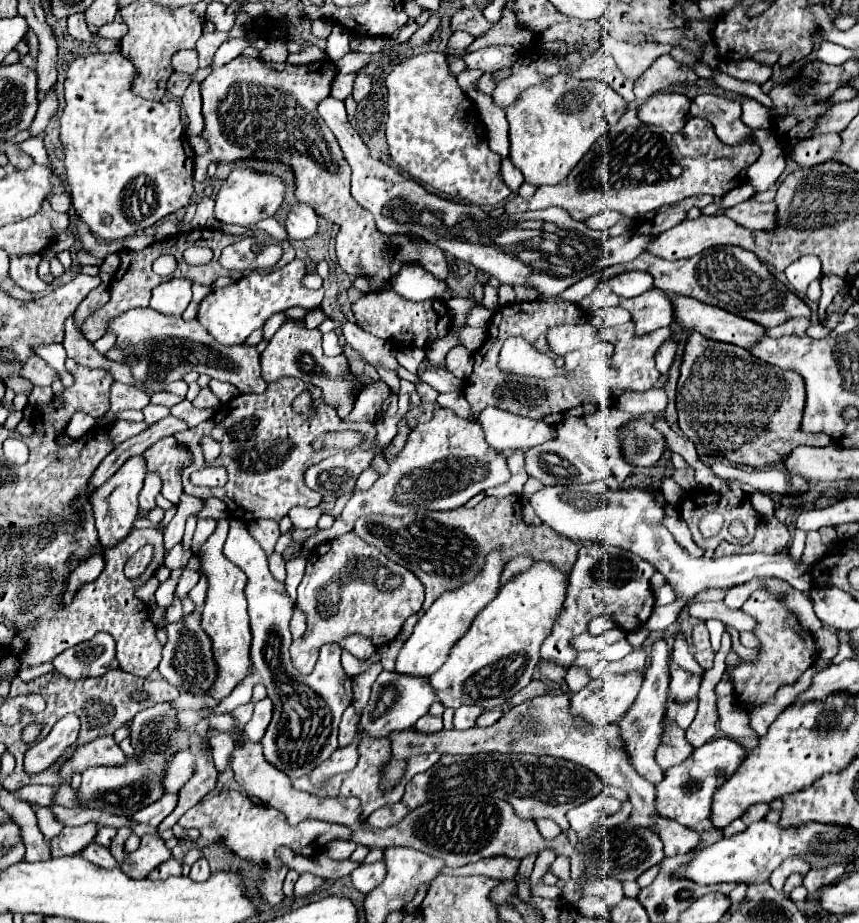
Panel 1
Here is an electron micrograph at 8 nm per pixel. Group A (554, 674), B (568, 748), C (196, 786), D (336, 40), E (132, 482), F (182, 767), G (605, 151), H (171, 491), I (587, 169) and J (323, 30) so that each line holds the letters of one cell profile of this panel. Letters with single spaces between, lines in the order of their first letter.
A
B
C
D
E
F
G I
H
J

